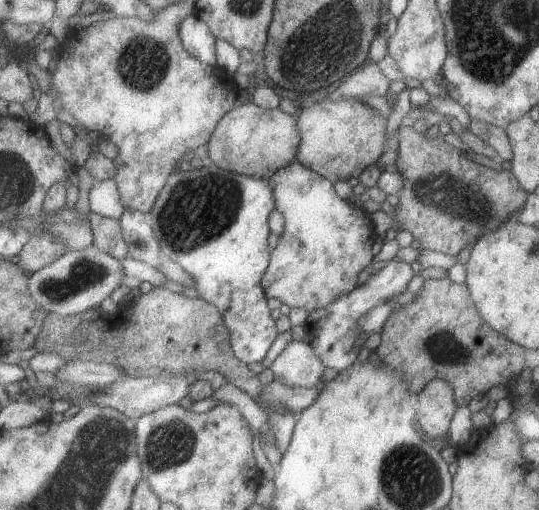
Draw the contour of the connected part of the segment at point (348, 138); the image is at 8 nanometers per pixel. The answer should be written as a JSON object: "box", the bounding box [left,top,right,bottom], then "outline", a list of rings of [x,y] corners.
{"box":[297,96,387,182],"outline":[[[329,96],[320,102],[310,101],[300,107],[297,126],[301,132],[297,161],[333,182],[358,177],[379,160],[387,143],[387,117],[360,98]]]}

